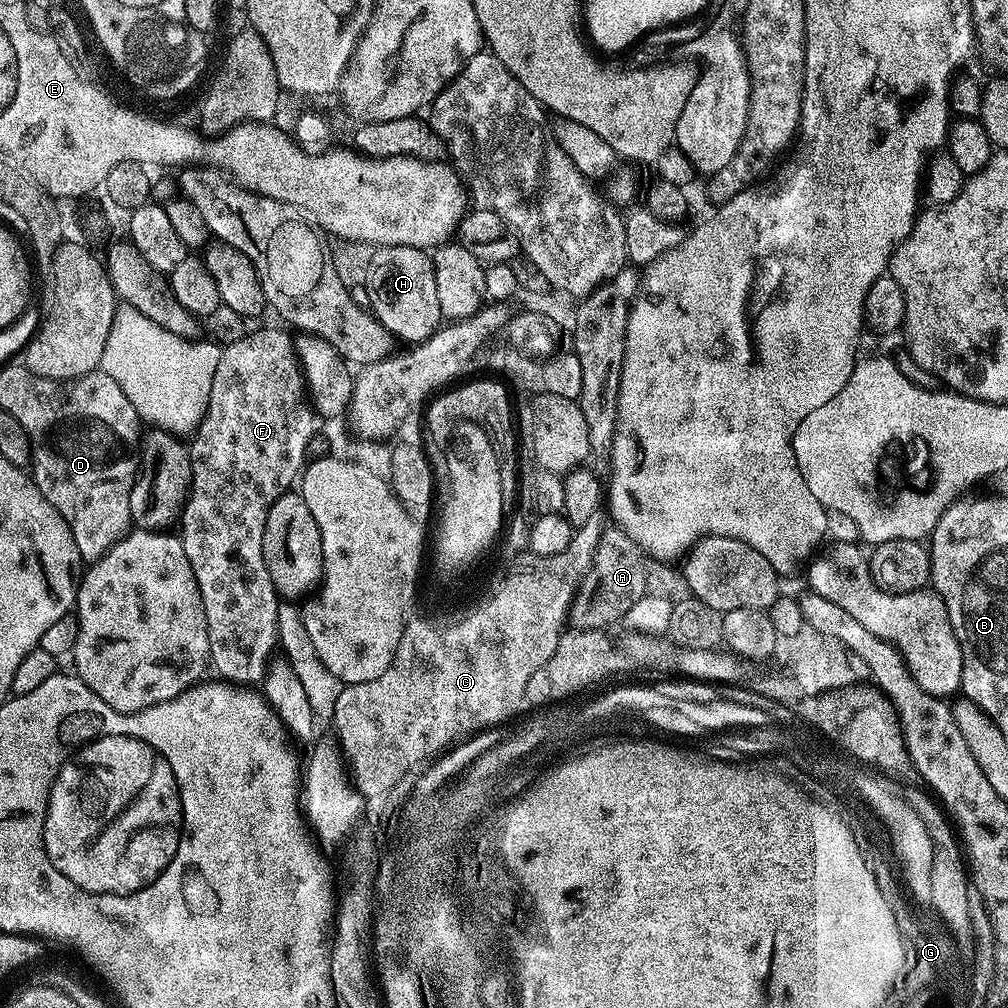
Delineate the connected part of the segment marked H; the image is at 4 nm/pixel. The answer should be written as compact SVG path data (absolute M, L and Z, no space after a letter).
M377 247L373 261L370 262L366 300L380 325L397 341L405 340L405 345L415 346L423 340L429 340L437 328L441 327L442 317L438 306L438 289L434 283L434 266L431 255L423 248Z

